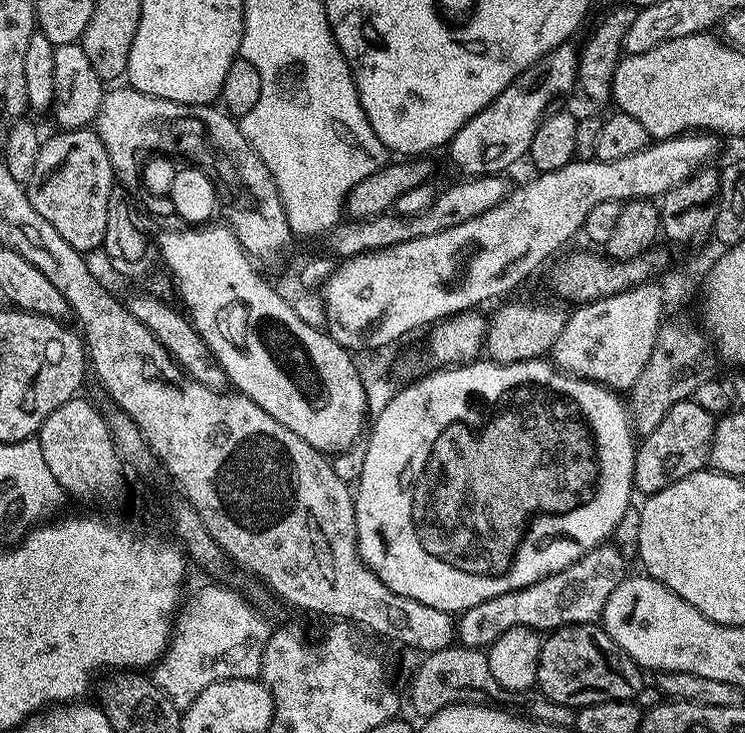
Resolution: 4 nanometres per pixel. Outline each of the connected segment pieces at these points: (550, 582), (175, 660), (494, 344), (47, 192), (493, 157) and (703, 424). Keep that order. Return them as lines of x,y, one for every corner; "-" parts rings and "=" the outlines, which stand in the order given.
605,542
590,550
578,562
566,566
566,570
550,574
542,578
537,584
526,586
510,594
498,594
498,598
490,598
486,602
478,602
478,606
470,606
466,611
459,613
456,620
456,636
459,643
465,648
487,649
506,630
515,628
534,628
537,630
555,630
565,628
571,624
594,624
603,617
606,598
614,594
616,587
625,580
624,572
625,553
=
208,584
192,601
179,609
168,650
154,666
154,679
178,709
186,709
214,682
230,678
255,680
260,676
262,650
270,635
268,620
232,588
=
508,298
504,304
488,320
488,333
484,336
483,351
487,359
495,364
513,364
547,357
552,351
554,342
558,342
558,334
566,326
569,318
556,304
539,304
536,300
512,300
=
91,127
73,128
71,130
57,131
57,136
52,136
41,143
38,150
37,162
34,164
33,176
26,185
30,198
30,206
74,246
74,250
91,254
99,249
106,238
106,210
110,206
110,194
114,187
114,173
110,154
106,154
106,146
102,146
102,138
=
571,43
559,44
554,50
550,50
538,63
531,64
526,71
490,106
486,106
474,118
470,118
454,134
454,138
447,145
446,152
452,155
452,160
460,168
465,168
469,177
490,176
493,174
507,173
511,164
516,164
527,157
530,150
530,142
534,142
534,134
545,116
549,115
550,107
563,92
577,87
576,61
578,52
=
693,398
670,406
666,418
662,418
658,427
639,441
632,479
635,491
651,494
666,490
666,486
701,471
709,463
716,421
717,417
704,410

